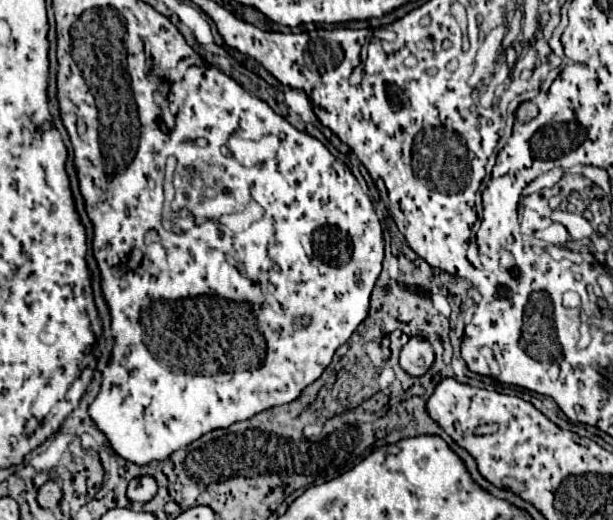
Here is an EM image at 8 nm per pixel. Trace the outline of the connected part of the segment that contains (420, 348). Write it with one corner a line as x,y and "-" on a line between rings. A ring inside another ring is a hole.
410,338
408,344
400,352
400,366
410,374
410,376
424,376
428,368
434,362
434,352
430,344
422,338

